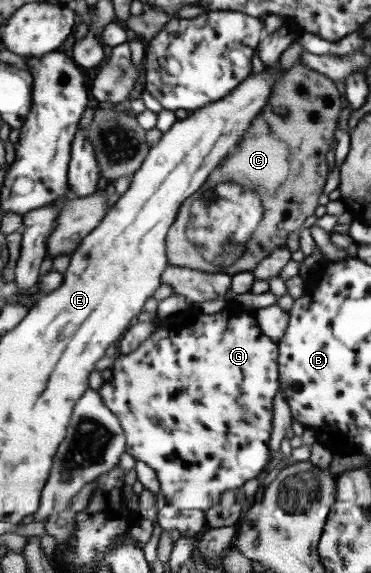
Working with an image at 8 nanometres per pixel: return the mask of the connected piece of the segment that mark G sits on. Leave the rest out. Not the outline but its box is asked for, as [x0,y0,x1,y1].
[98,308,281,511]

